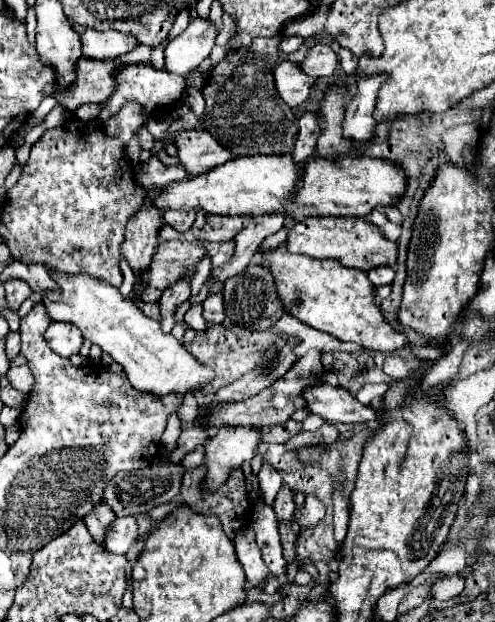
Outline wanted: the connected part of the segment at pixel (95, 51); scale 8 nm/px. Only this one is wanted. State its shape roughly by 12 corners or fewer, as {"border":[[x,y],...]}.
{"border":[[86,30],[84,58],[120,58],[138,46],[132,34]]}

